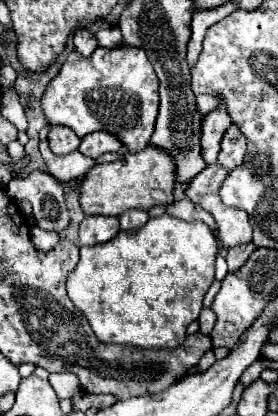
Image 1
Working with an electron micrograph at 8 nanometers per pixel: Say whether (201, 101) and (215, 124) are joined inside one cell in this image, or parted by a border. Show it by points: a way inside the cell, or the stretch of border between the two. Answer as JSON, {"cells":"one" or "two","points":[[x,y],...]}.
{"cells":"two","points":[[202,116],[212,112],[212,110],[219,106],[215,95]]}

